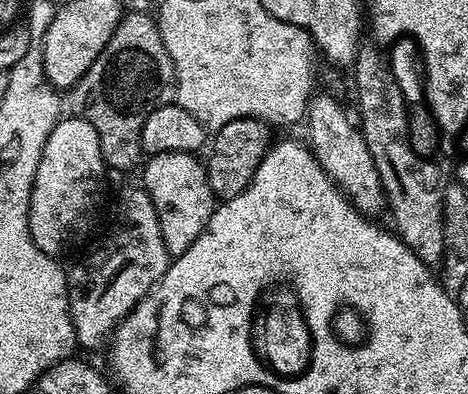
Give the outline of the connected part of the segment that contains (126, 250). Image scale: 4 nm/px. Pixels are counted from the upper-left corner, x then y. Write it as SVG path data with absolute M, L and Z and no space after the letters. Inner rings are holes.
M143 187L122 189L116 200L116 225L108 237L85 260L67 269L68 305L77 345L81 349L105 347L118 325L164 277L169 263L154 202Z

